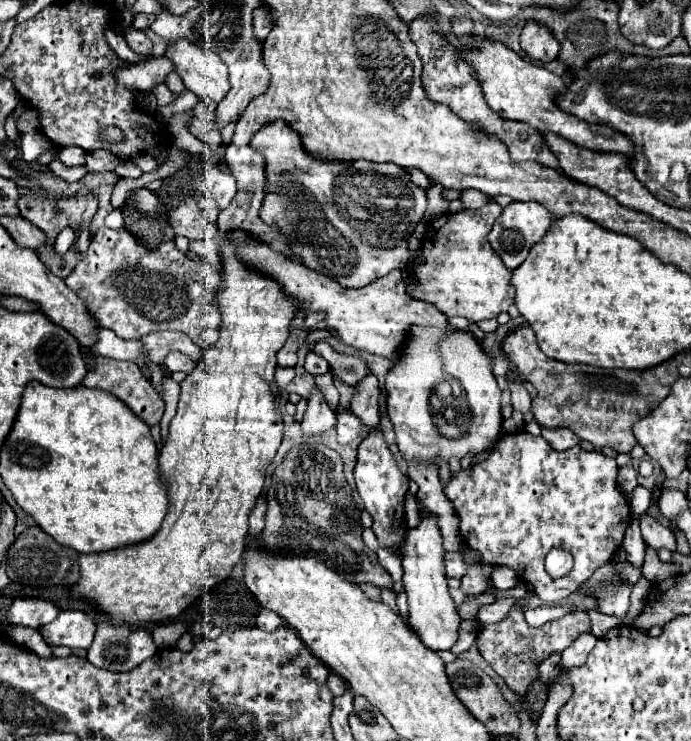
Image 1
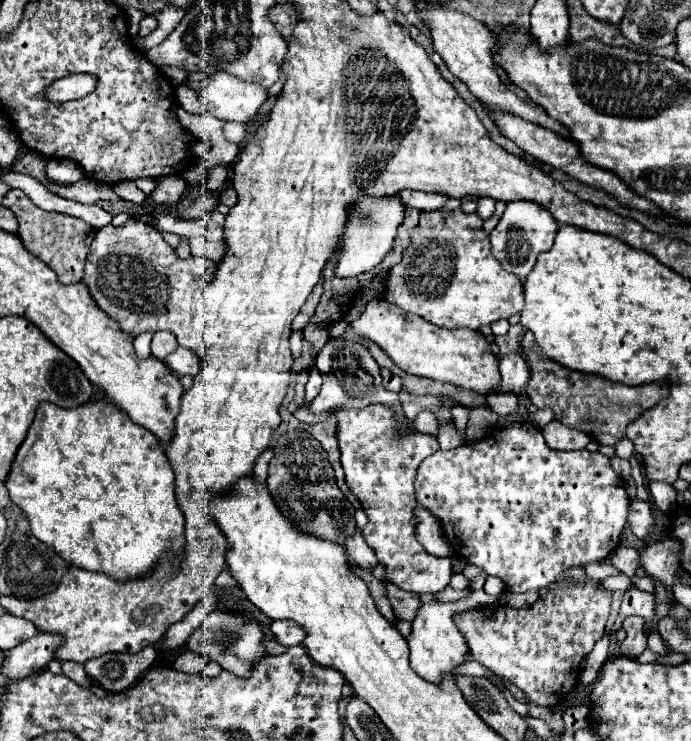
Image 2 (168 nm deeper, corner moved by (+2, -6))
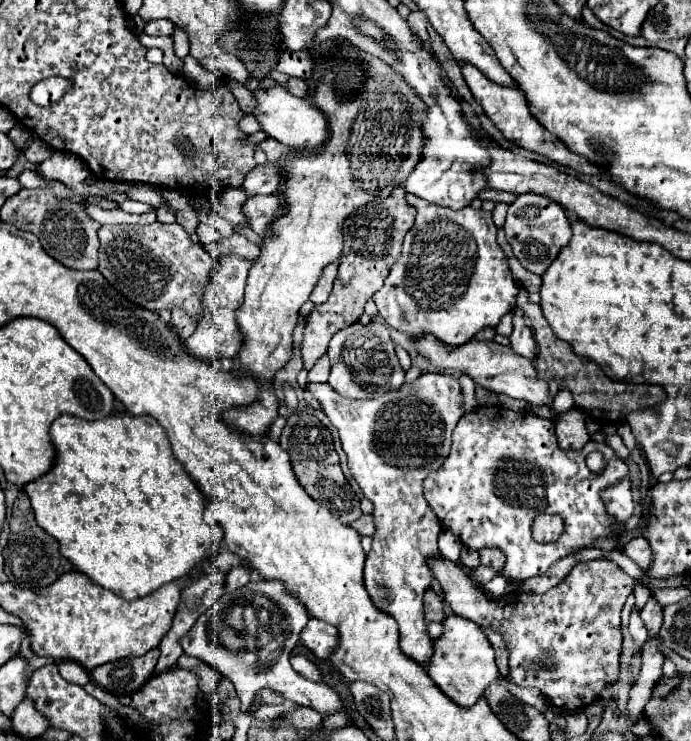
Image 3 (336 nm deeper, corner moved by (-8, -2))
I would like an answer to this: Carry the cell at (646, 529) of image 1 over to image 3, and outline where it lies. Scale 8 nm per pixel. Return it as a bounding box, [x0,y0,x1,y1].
[603,480,635,522]

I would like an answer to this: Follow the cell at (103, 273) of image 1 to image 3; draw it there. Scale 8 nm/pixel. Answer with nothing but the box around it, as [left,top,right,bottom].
[97,224,215,322]

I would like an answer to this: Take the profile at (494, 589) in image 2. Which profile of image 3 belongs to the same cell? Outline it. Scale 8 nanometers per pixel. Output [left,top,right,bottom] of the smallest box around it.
[485,574,509,598]

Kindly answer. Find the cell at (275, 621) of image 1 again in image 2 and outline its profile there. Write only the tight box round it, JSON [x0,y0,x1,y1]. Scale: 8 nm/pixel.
[271,620,305,646]

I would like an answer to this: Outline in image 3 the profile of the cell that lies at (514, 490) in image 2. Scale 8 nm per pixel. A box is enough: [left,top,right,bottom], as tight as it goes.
[423,406,629,582]

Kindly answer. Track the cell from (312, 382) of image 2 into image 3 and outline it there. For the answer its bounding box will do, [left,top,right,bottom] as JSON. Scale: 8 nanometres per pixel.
[307,372,463,664]

